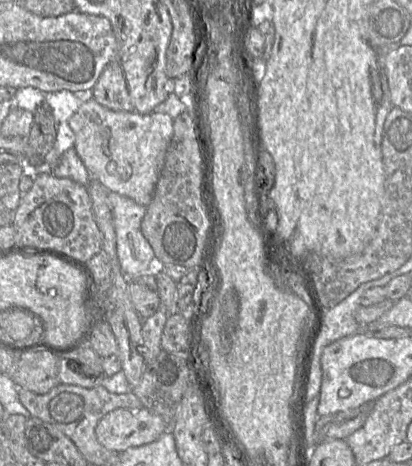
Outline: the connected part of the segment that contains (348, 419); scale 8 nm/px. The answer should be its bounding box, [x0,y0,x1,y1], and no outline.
[314,401,375,444]

